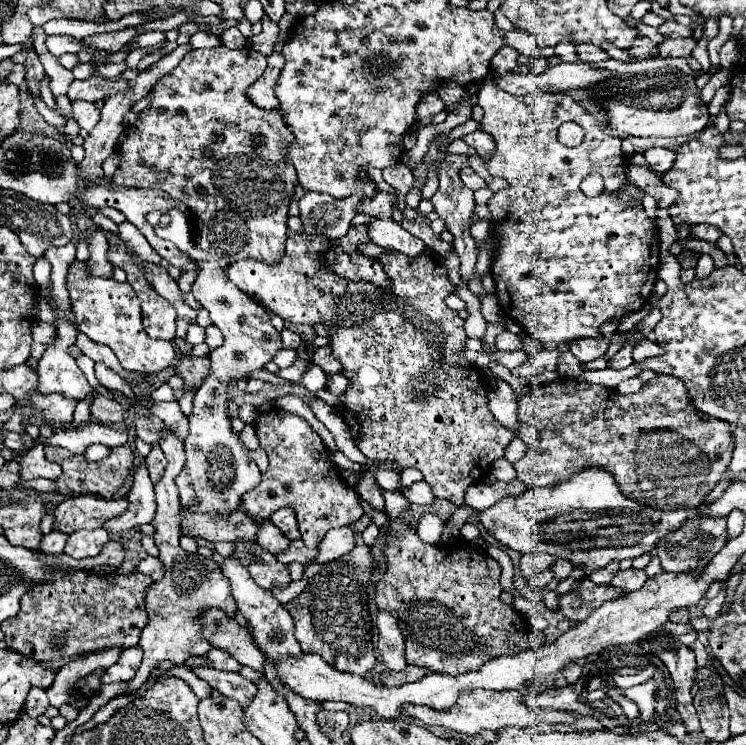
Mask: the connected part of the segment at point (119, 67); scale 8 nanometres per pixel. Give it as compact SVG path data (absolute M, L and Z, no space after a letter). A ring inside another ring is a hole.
M120 62L120 64L102 64L102 66L96 66L96 74L100 74L100 76L104 76L104 78L116 78L116 76L120 76L122 72L126 70L126 64L124 62Z

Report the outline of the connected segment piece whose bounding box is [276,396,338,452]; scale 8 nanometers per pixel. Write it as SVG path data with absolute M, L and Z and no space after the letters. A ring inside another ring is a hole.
M282 396L282 398L276 400L276 406L284 406L288 412L302 416L302 418L320 434L320 438L324 440L324 444L326 444L326 448L328 448L330 452L336 452L336 450L338 450L332 432L312 414L312 410L302 402L302 398L298 398L298 396Z

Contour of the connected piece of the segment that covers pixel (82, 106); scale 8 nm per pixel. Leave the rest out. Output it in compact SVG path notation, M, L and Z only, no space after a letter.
M72 100L72 114L78 120L78 124L82 124L82 130L90 132L100 118L100 110L86 100Z

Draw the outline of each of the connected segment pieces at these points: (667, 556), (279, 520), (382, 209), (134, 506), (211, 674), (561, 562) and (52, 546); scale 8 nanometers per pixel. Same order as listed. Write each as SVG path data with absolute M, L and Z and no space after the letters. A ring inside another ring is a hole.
M688 518L682 530L662 536L656 544L656 550L664 570L686 572L686 554L718 552L726 540L726 518ZM690 526L698 530L688 530Z
M282 508L282 510L276 510L272 516L270 516L270 522L274 522L282 534L290 540L298 540L300 538L300 530L296 526L296 518L294 518L294 512L290 508Z
M376 192L374 198L366 198L362 202L362 206L358 208L358 212L366 212L374 218L392 218L394 210L396 210L396 202L398 202L398 192L390 194L390 192Z
M140 464L138 470L134 472L134 480L132 480L132 486L128 492L130 508L120 518L106 522L104 528L108 532L126 532L130 528L144 524L144 522L152 522L154 512L156 512L152 488L154 488L154 484L148 478L148 468L146 468L146 464Z
M194 668L194 674L206 680L220 694L238 700L242 706L248 706L250 698L254 698L254 690L258 690L256 684L252 684L238 672L220 672L214 668Z
M558 558L558 560L552 564L552 570L554 570L554 578L558 578L558 580L564 580L564 578L568 578L568 574L572 572L572 568L574 568L574 564L572 564L570 560Z
M52 530L50 534L46 534L42 538L40 550L46 554L60 554L64 550L66 542L68 542L68 534L58 534L58 530Z

